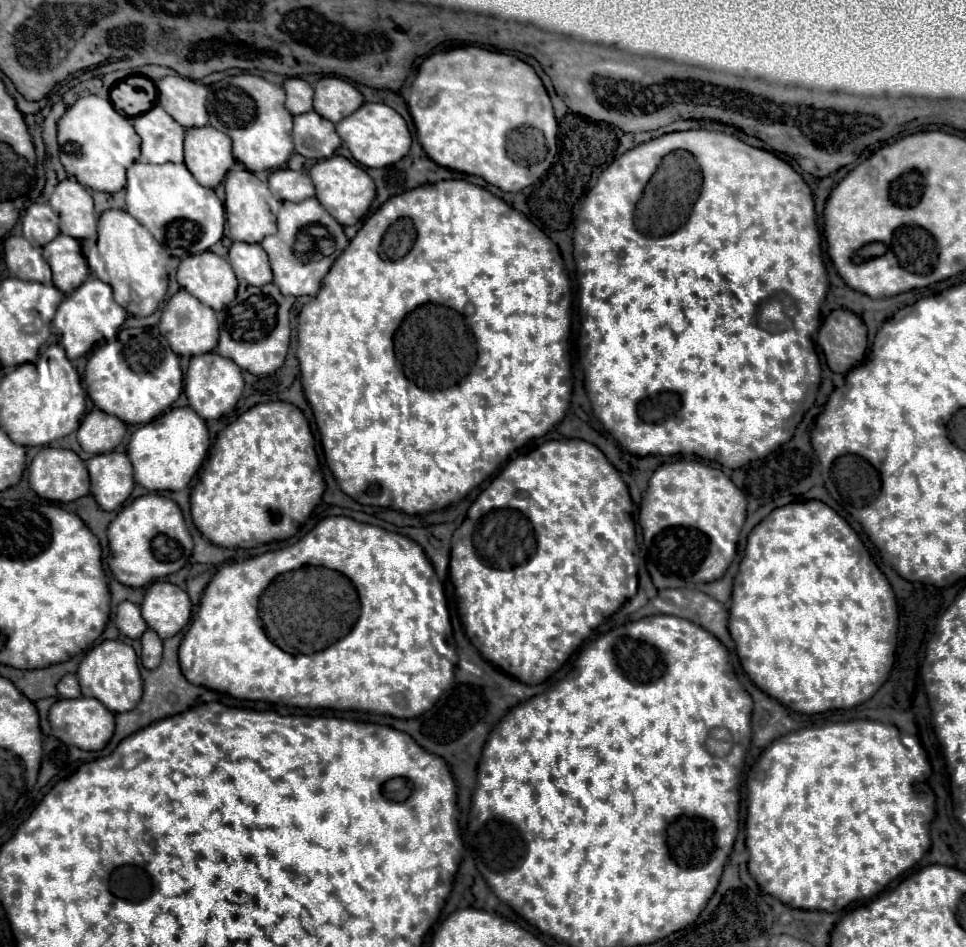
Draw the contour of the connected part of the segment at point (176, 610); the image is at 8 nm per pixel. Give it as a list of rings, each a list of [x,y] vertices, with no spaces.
[[[168,581],[150,585],[140,606],[144,621],[162,639],[182,631],[192,618],[192,603],[188,593]]]

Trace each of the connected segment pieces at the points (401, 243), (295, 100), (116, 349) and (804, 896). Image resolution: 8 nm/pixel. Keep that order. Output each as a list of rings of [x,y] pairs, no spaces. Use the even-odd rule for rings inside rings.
[[[450,179],[450,181],[420,185],[396,197],[390,197],[374,215],[366,219],[362,229],[344,249],[342,257],[338,257],[338,261],[334,261],[334,265],[330,267],[330,273],[324,277],[318,295],[302,307],[298,317],[300,325],[298,325],[296,357],[300,361],[302,389],[314,411],[314,419],[322,435],[326,463],[332,475],[336,477],[336,481],[340,483],[340,489],[362,505],[388,507],[410,515],[444,509],[452,503],[462,501],[470,493],[470,489],[480,485],[480,479],[486,481],[492,473],[496,473],[500,465],[508,461],[508,455],[524,447],[528,439],[544,437],[556,423],[562,421],[572,397],[572,379],[568,379],[570,365],[566,353],[568,331],[570,331],[570,319],[566,313],[568,309],[570,309],[570,283],[564,273],[564,261],[560,257],[558,247],[522,213],[512,209],[502,199],[494,197],[488,189],[468,183],[464,179]]]
[[[300,77],[286,79],[284,91],[286,91],[286,103],[284,105],[292,115],[302,115],[302,113],[312,111],[314,91],[304,79],[300,79]]]
[[[122,329],[114,341],[108,341],[92,351],[86,365],[84,383],[88,387],[90,399],[104,413],[116,415],[124,423],[150,423],[158,415],[166,413],[168,407],[180,397],[182,369],[178,355],[156,329]]]
[[[858,719],[823,724],[792,731],[776,739],[760,757],[756,767],[748,777],[748,817],[746,817],[746,847],[750,853],[748,871],[762,887],[764,893],[780,899],[782,903],[796,909],[816,909],[816,911],[840,911],[852,901],[868,899],[882,893],[898,875],[914,867],[922,855],[930,849],[930,823],[934,819],[934,793],[928,785],[931,765],[918,737],[900,733],[894,725],[880,721]]]

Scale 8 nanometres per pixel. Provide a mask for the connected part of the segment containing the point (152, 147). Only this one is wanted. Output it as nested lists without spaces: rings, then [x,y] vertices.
[[[154,105],[154,109],[142,113],[142,117],[134,117],[132,125],[142,139],[142,145],[140,145],[142,163],[184,163],[184,155],[182,155],[184,127],[178,125],[160,105]]]

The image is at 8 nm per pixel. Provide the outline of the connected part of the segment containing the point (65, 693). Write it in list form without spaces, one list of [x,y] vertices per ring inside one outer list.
[[[72,673],[64,675],[64,677],[58,681],[58,693],[60,693],[60,697],[64,697],[64,699],[74,699],[74,697],[78,697],[78,695],[80,695],[80,685],[78,685],[76,675],[72,675]]]

